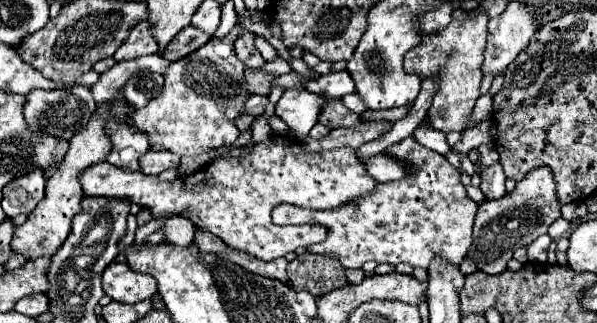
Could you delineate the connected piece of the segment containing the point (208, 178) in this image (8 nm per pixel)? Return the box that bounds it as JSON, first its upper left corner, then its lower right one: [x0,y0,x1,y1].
[81,136,375,262]

